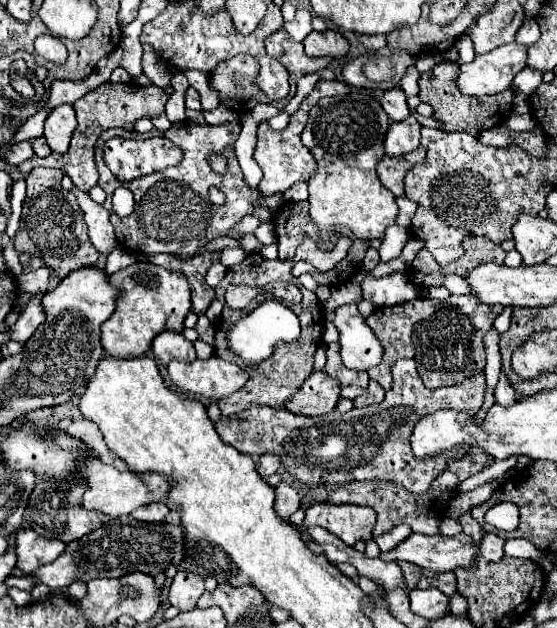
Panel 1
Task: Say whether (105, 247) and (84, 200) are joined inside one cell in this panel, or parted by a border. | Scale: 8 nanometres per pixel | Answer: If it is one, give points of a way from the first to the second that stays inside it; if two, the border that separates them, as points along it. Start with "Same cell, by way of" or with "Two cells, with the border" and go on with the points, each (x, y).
Same cell, by way of (94, 226), (92, 217)

